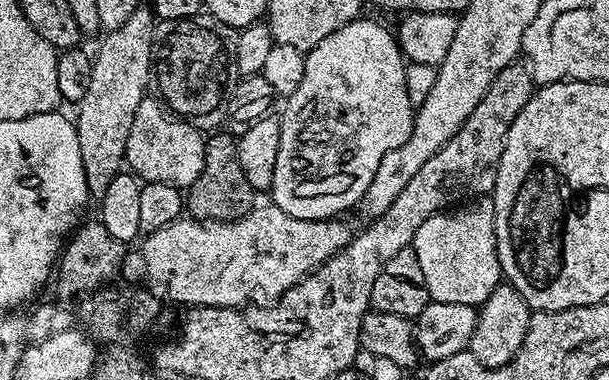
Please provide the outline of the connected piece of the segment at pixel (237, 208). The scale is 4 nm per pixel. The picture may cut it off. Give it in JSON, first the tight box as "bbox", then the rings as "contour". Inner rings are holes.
{"bbox":[186,134,257,223],"contour":[[[209,134],[204,145],[202,173],[198,173],[198,181],[194,181],[186,191],[187,214],[209,223],[231,223],[247,215],[257,199],[257,192],[252,190],[250,181],[246,181],[246,173],[242,173],[242,165],[236,156],[236,139],[228,135]]]}

